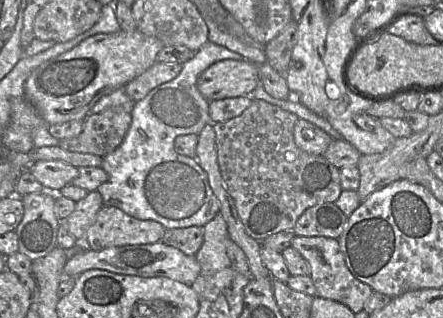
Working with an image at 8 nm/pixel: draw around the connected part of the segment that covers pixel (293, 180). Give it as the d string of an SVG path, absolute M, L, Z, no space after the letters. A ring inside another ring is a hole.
M253 99L251 105L243 111L239 116L228 121L213 123L216 135L217 158L222 179L224 180L226 190L232 197L237 214L246 230L247 234L258 241L265 241L270 236L286 230L294 230L299 217L308 208L320 203L335 203L343 191L340 180L340 169L331 164L323 155L312 155L301 150L294 141L294 126L298 121L298 117L286 110L272 105L264 100Z

